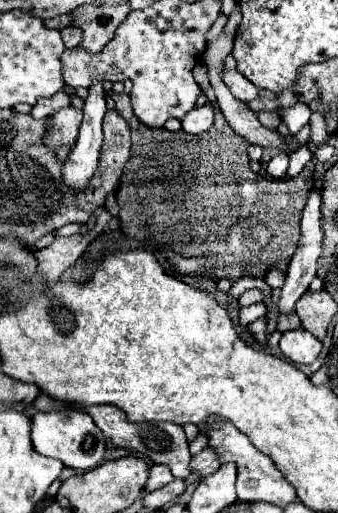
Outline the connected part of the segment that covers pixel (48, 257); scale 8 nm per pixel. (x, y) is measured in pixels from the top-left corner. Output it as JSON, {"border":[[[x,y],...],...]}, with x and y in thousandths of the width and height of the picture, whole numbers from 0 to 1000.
{"border":[[[305,405],[287,421],[281,442],[263,448],[257,456],[222,456],[222,460],[204,460],[204,464],[163,460],[163,468],[139,483],[104,491],[104,499],[115,507],[115,522],[151,554],[169,550],[175,538],[246,499],[246,491],[257,487],[269,468],[278,468],[305,452],[322,425],[328,425],[328,413],[317,405]]]}

